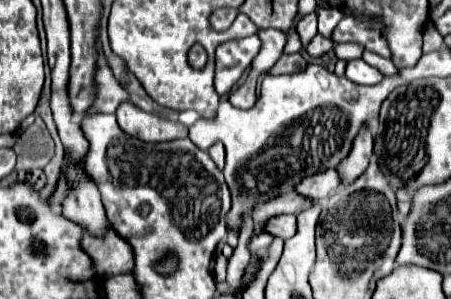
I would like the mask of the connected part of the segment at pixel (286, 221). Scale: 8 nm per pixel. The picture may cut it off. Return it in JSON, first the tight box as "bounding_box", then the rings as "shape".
{"bounding_box":[263,215,295,239],"shape":[[[295,215],[271,217],[267,221],[267,225],[263,225],[263,231],[273,237],[279,237],[279,239],[289,239],[295,235]]]}

